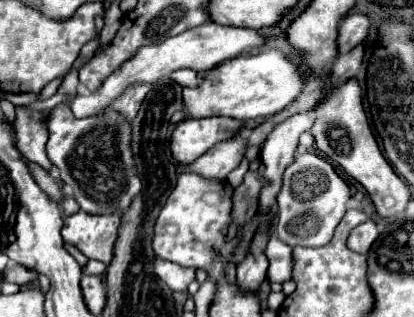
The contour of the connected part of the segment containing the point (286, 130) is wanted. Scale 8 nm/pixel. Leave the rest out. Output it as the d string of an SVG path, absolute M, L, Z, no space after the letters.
M306 113L292 115L284 123L280 123L272 135L268 135L266 143L260 151L260 169L258 173L268 181L268 185L262 187L258 197L258 215L270 213L276 207L276 195L282 187L282 173L286 171L288 163L296 157L298 137L312 129L314 119Z

